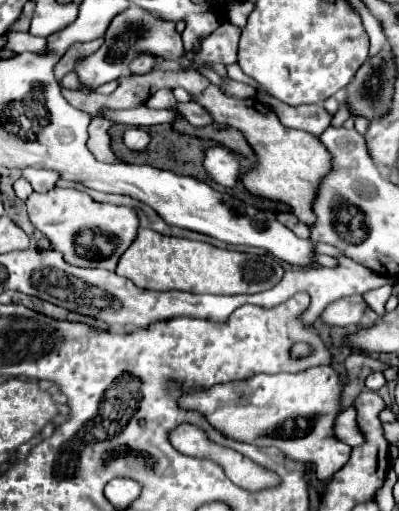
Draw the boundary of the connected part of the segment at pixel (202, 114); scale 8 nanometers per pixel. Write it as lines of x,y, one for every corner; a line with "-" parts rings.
189,101
189,103
177,103
175,111
179,113
179,117
183,117
193,127
203,127
203,125
213,123
211,117
209,117
209,113
201,105
197,105
197,103
193,105
193,101

